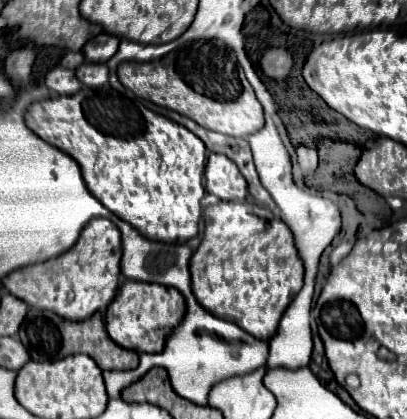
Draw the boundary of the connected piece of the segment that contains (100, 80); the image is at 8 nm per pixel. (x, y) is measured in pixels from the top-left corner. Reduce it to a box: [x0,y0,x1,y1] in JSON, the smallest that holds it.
[75,64,107,88]

